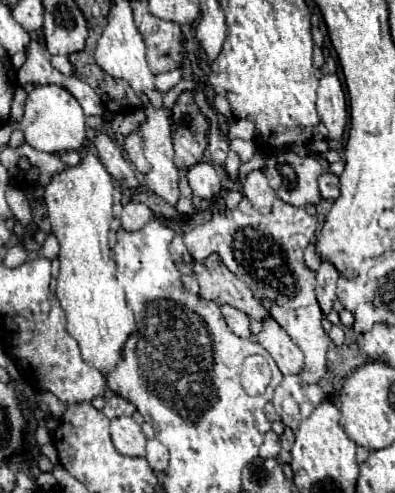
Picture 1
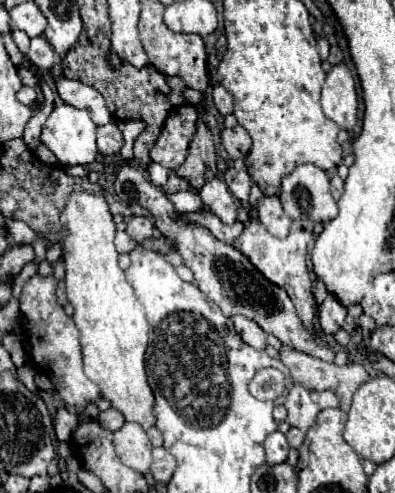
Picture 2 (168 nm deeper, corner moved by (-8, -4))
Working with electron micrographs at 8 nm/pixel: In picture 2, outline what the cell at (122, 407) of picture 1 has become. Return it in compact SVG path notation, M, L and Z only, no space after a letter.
M108 408L106 412L100 412L98 414L98 418L100 418L100 422L104 422L104 426L108 426L108 430L118 430L126 420L124 420L124 414L122 412L118 412L116 408Z

